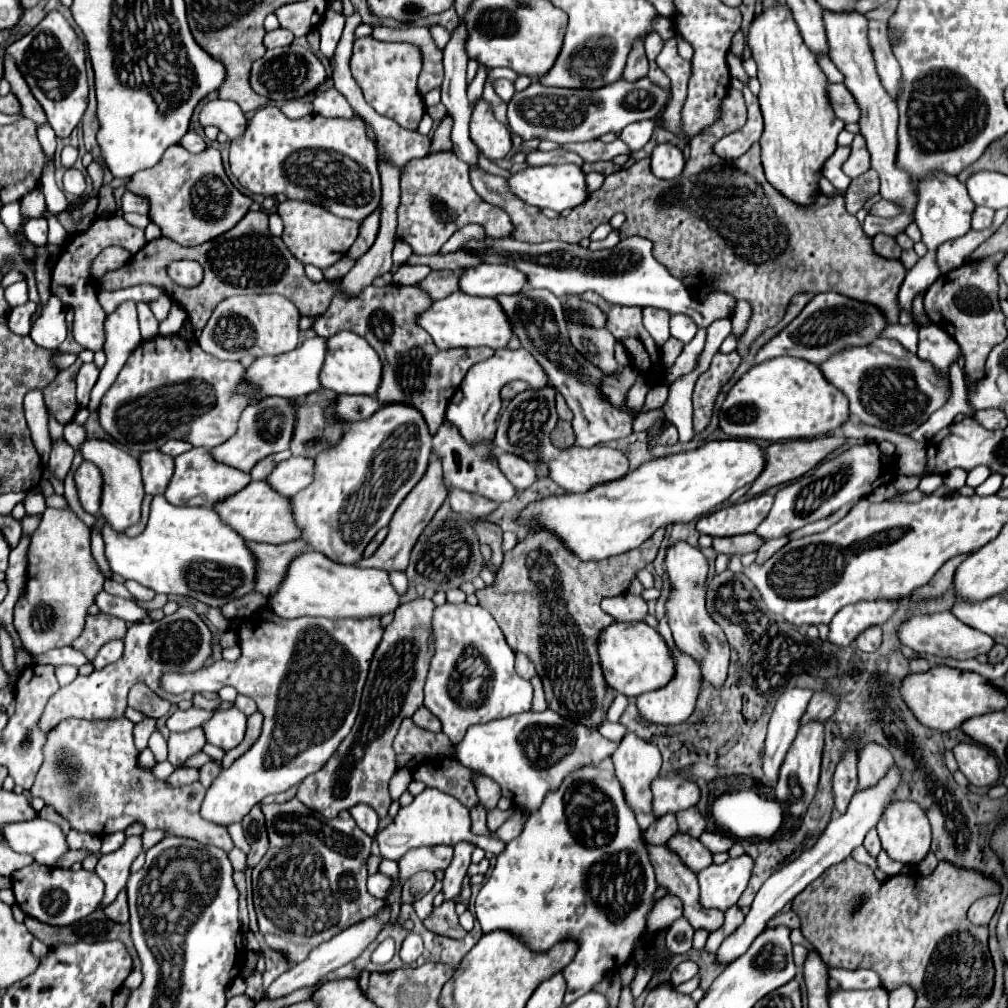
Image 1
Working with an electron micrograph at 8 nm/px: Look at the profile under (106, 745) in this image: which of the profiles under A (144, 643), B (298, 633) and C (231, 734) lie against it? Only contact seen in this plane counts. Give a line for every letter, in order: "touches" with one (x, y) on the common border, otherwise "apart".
A: touches (85, 718)
B: touches (202, 815)
C: apart

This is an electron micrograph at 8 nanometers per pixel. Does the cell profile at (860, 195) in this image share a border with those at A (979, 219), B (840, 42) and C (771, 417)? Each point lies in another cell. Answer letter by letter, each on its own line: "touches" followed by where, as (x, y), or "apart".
A: apart
B: touches (877, 177)
C: apart

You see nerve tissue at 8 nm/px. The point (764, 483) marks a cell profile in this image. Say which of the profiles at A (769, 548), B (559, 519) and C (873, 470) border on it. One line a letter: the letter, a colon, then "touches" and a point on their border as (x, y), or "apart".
A: apart
B: touches (763, 468)
C: touches (809, 470)

